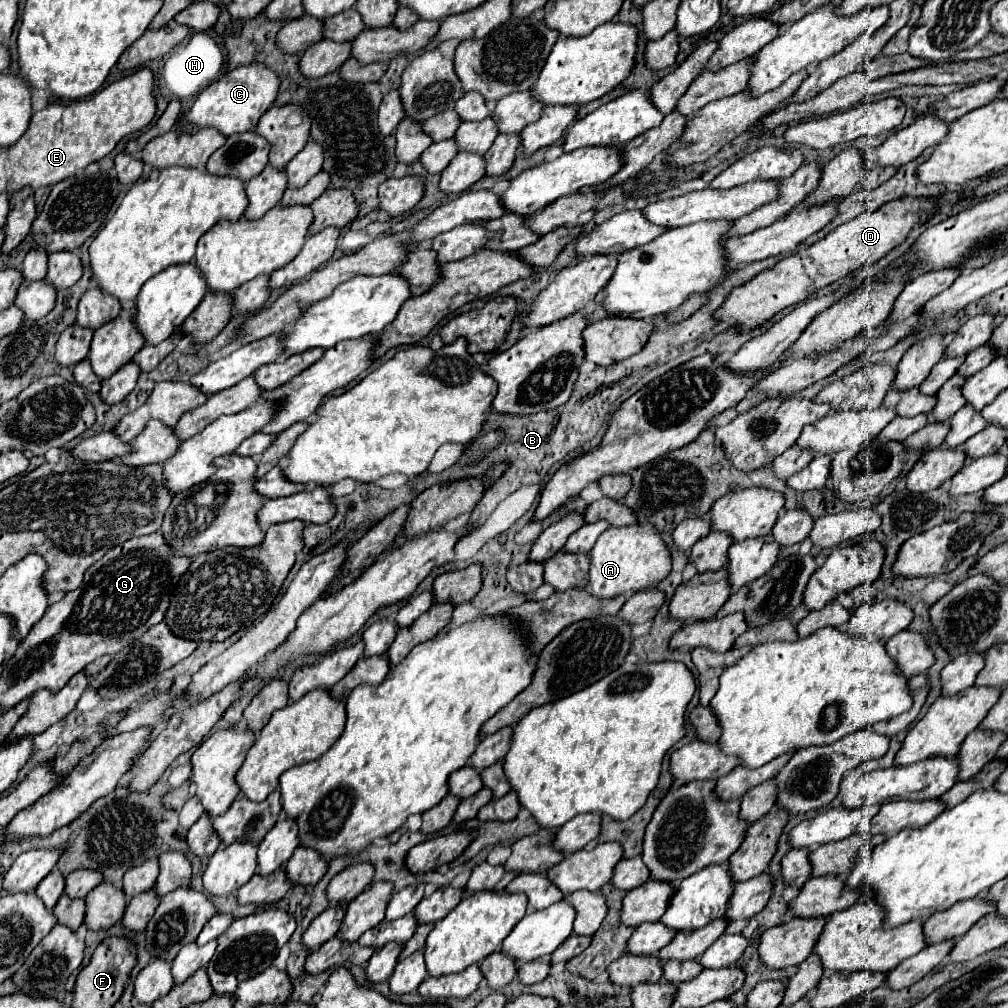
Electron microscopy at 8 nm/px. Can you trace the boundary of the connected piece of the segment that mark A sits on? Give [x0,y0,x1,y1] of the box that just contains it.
[586,524,670,600]

